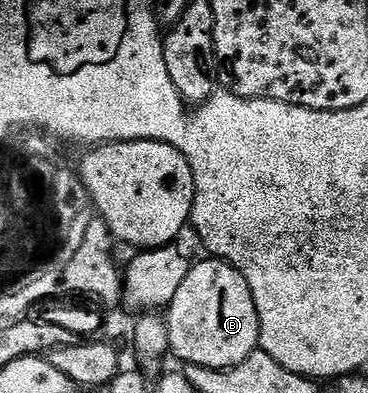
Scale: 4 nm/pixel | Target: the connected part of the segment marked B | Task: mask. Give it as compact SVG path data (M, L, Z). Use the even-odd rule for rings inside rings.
M205 260L199 265L198 262L191 264L184 283L180 283L180 291L176 291L176 299L172 299L172 303L165 310L170 353L178 356L186 365L217 369L236 367L236 363L244 363L244 359L248 359L248 355L252 355L252 351L259 348L260 319L256 315L256 303L240 271L236 271L227 261Z

